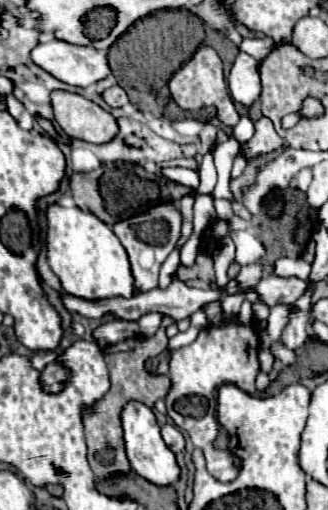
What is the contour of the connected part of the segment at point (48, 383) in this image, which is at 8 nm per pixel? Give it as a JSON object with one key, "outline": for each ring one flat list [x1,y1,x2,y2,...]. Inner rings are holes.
{"outline":[[49,363,41,371,39,381,47,393,61,393,61,389,65,389,65,385,69,381,69,369,61,363]]}

